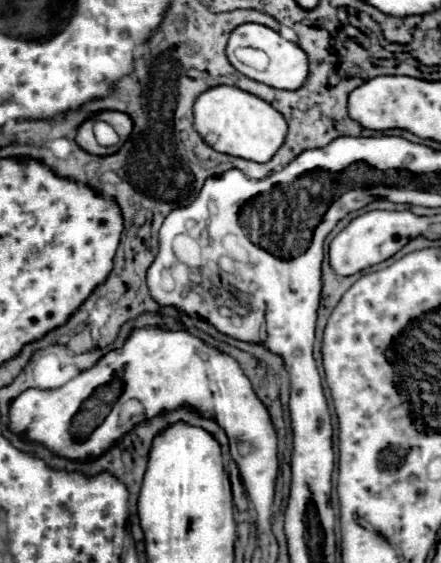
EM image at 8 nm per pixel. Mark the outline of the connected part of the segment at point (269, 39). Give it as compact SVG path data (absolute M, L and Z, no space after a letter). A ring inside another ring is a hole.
M241 24L239 28L235 28L229 36L229 44L227 44L227 58L229 62L233 64L233 68L237 68L241 74L245 74L247 78L251 80L257 80L257 82L263 82L267 86L273 86L273 88L283 88L283 90L297 90L305 84L307 80L307 54L293 42L285 40L279 32L267 28L267 26L261 26L261 24ZM239 46L247 46L247 48L255 48L255 50L263 50L267 56L269 56L269 66L263 70L263 72L255 72L253 68L245 66L245 64L239 64L237 58L235 58L235 48Z

